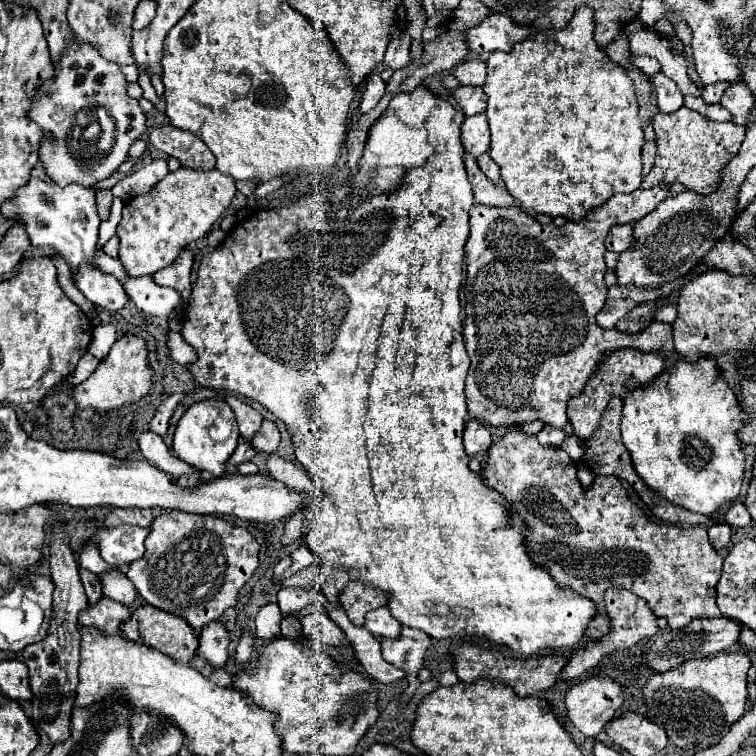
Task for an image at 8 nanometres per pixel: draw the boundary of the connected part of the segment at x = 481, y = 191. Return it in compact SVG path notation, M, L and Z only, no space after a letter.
M464 157L464 165L466 165L466 171L468 171L468 179L472 183L472 189L474 189L474 201L476 203L500 205L500 207L514 205L514 199L510 197L510 193L506 191L504 185L494 185L492 181L488 181L480 173L474 157Z

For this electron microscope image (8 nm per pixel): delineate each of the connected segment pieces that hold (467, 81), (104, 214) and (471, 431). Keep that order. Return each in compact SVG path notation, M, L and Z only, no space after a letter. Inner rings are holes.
M466 59L454 69L454 77L460 85L484 85L486 63L480 59Z
M96 191L96 203L98 203L100 219L108 219L110 205L112 205L112 193L110 191Z
M468 419L466 429L464 429L464 449L470 457L474 457L476 453L488 451L488 447L492 445L492 433L490 429L478 421L478 419Z

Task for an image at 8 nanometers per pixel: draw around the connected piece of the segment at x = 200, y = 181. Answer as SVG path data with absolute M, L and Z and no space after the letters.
M180 167L178 171L168 173L168 177L148 195L126 201L116 231L120 237L118 259L122 259L126 273L130 273L130 277L142 277L168 267L182 249L210 233L212 225L230 205L234 193L234 179L228 179L220 171L192 171Z

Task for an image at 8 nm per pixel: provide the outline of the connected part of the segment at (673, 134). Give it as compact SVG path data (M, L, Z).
M682 107L670 115L656 113L652 119L652 127L656 133L656 161L652 171L644 177L642 189L658 187L660 183L672 185L680 183L688 191L698 195L710 195L718 189L722 181L722 171L732 157L738 155L738 149L744 141L746 127L732 123L716 123L688 107Z

